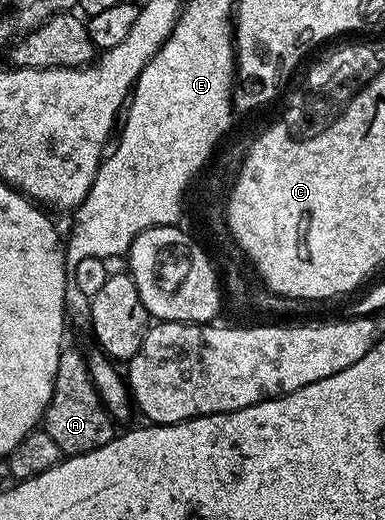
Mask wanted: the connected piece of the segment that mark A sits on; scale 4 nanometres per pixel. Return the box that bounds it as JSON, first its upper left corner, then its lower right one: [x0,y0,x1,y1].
[42,349,114,455]

